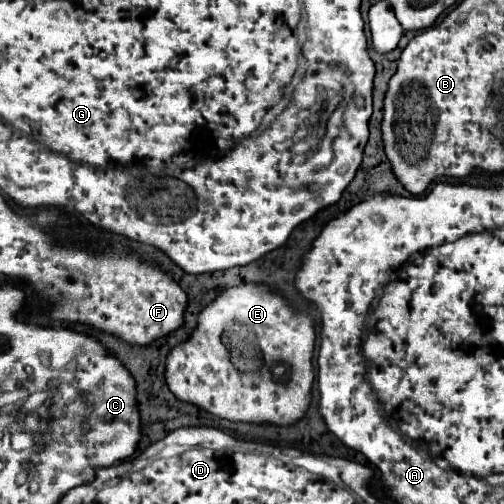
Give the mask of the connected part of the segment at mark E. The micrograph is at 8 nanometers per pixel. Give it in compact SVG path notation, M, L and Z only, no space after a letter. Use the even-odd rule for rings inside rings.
M238 285L222 291L206 309L202 309L202 313L198 315L198 327L190 335L190 339L170 351L166 359L166 381L170 391L180 401L194 403L212 415L230 421L290 425L302 419L310 405L310 387L314 381L312 373L314 339L316 333L310 315L294 313L280 295L272 293L264 285ZM284 351L290 351L290 369L292 369L290 383L286 385L282 385L272 377L272 365L280 359L286 359Z

